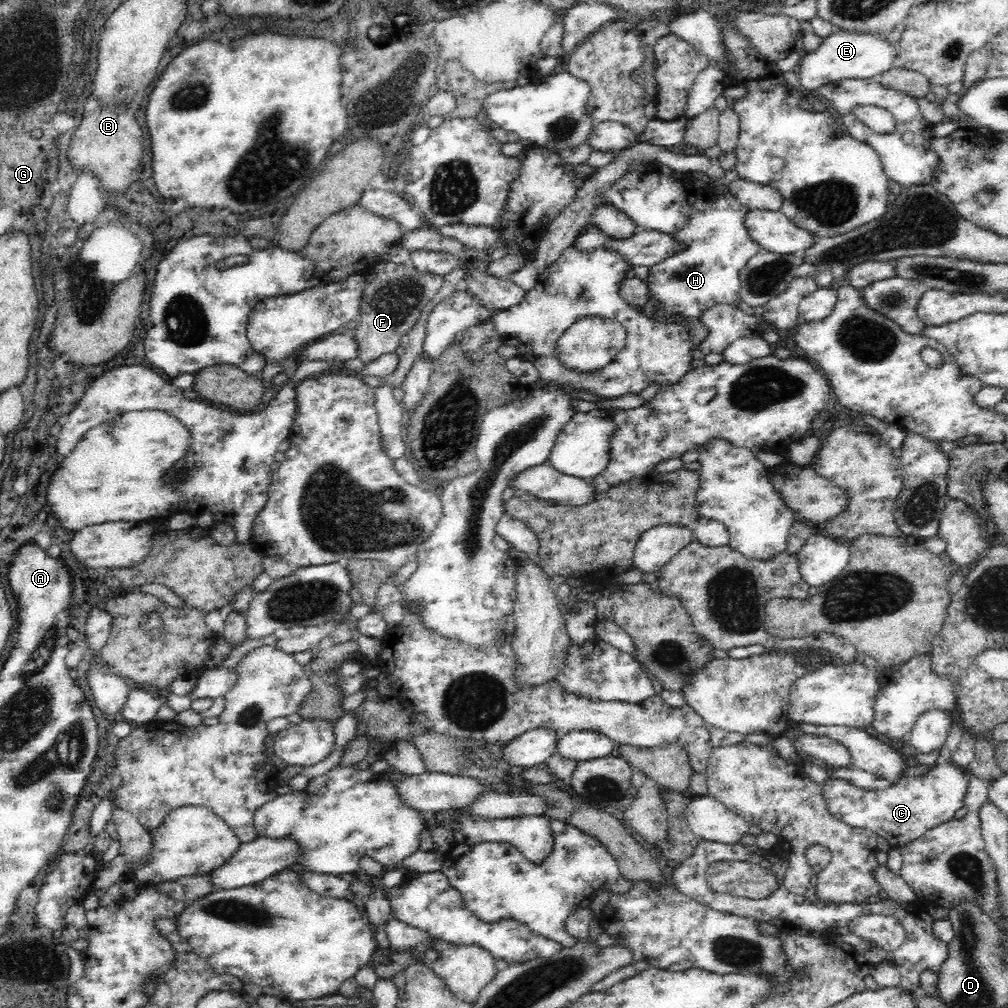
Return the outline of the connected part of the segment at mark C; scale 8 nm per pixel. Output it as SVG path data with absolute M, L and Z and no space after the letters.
M953 711L950 712L952 730L939 750L940 758L927 773L901 778L884 790L864 790L864 787L860 788L850 780L828 777L821 787L826 808L831 815L853 828L872 830L877 835L884 836L892 848L916 840L927 830L954 819L956 812L964 806L970 780L964 767L950 761L960 744L962 732L961 726L954 719Z

